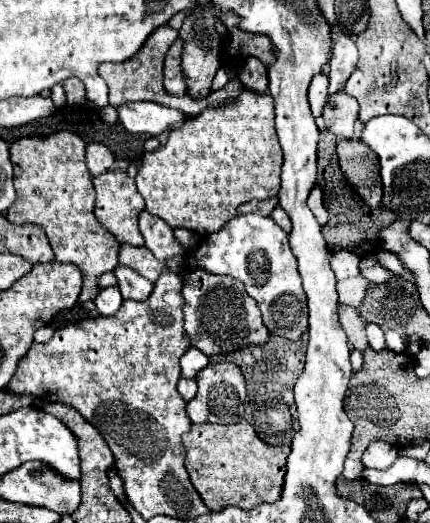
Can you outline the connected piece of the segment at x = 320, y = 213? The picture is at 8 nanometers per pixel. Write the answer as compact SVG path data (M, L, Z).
M315 186L315 188L311 190L307 204L309 204L311 212L315 214L315 218L319 220L319 224L321 224L321 226L327 224L327 210L325 210L325 206L323 206L323 192L321 192L321 188Z

